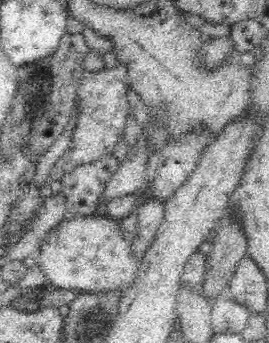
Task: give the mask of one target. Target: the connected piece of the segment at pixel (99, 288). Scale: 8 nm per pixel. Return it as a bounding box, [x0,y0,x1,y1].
[37,215,140,295]

